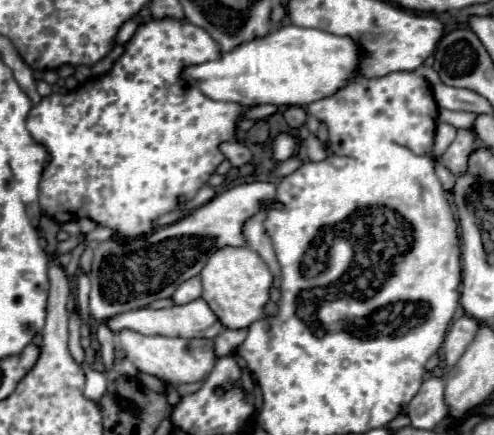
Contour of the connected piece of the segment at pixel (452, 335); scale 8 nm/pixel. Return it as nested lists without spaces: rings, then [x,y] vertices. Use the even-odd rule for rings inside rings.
[[[472,315],[458,317],[452,327],[448,329],[446,341],[444,341],[444,353],[446,353],[446,371],[460,359],[460,355],[466,351],[468,343],[474,339],[478,329],[478,321]]]

